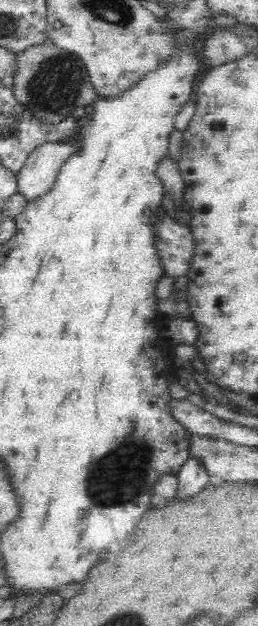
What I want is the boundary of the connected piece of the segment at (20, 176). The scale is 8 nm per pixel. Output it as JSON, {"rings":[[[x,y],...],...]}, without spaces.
{"rings":[[[59,141],[43,143],[33,150],[17,174],[18,192],[29,202],[53,187],[59,167],[74,152],[74,146]]]}

